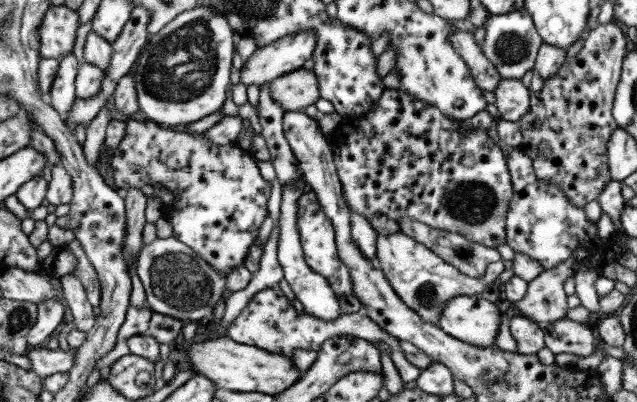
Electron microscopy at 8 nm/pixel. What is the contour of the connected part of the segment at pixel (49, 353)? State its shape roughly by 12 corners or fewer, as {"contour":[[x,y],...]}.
{"contour":[[30,348],[24,355],[42,379],[66,373],[76,349]]}

